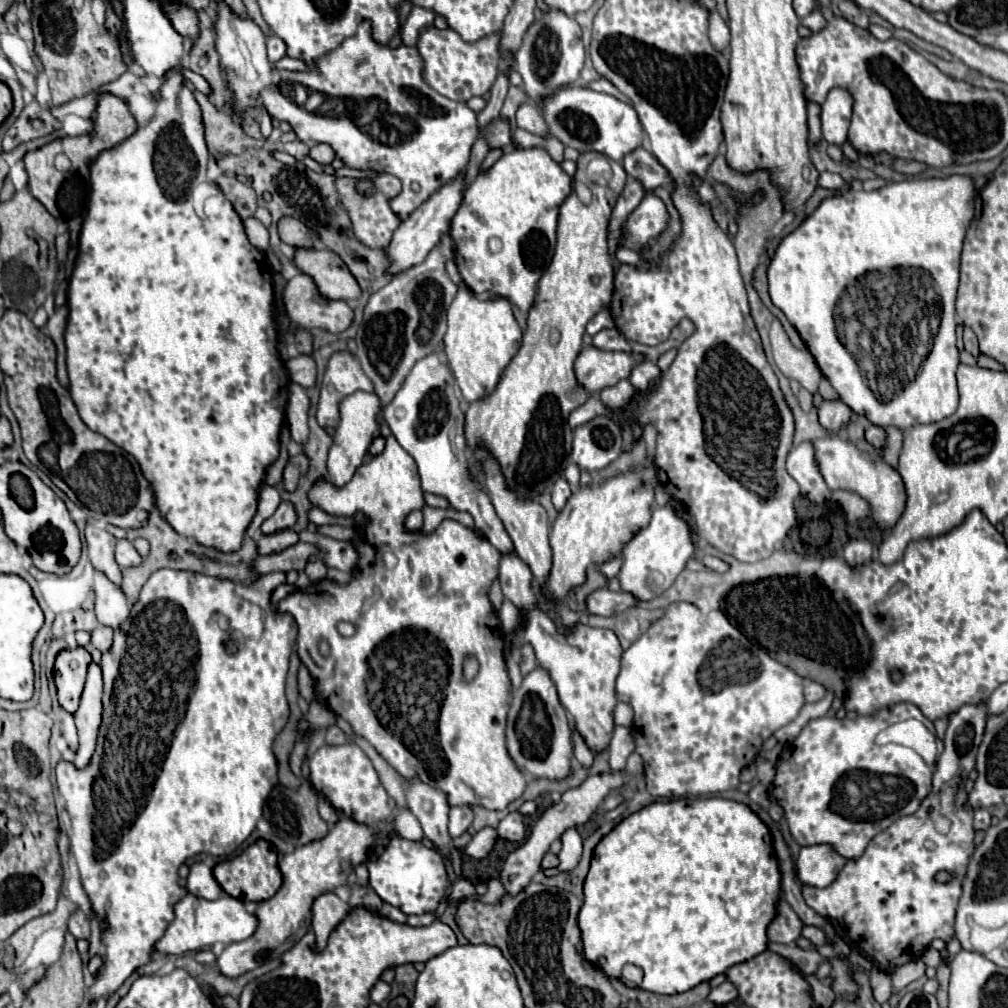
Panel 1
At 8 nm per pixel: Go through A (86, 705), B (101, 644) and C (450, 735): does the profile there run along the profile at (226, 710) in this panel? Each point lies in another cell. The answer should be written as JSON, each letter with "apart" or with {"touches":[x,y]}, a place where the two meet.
{"A":{"touches":[99,726]},"B":{"touches":[111,644]},"C":{"touches":[295,623]}}

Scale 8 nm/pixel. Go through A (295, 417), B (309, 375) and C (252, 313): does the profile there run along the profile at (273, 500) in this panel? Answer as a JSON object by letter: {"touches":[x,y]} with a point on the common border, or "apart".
{"A":"apart","B":"apart","C":{"touches":[256,510]}}

